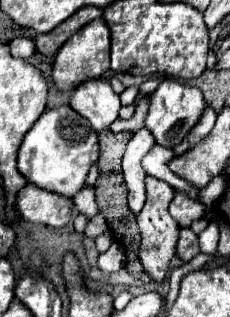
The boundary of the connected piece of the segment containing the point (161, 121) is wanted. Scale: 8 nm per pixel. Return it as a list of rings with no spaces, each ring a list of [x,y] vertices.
[[[162,80],[160,86],[156,88],[156,92],[152,94],[150,112],[146,116],[146,128],[154,134],[154,138],[160,146],[174,148],[196,126],[204,108],[206,108],[206,100],[204,100],[204,94],[200,92],[200,88],[188,86],[188,84],[182,84],[176,80]]]

